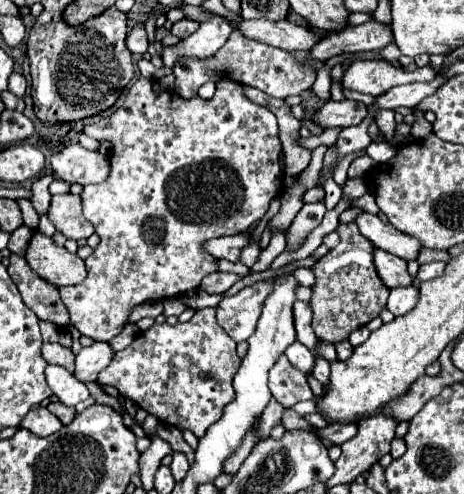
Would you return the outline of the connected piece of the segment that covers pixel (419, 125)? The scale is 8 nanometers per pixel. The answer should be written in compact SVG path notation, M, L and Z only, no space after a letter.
M414 111L414 117L416 117L416 121L412 123L412 133L410 133L414 139L428 137L428 135L434 133L432 131L432 123L426 121L426 117L424 117L424 111Z

